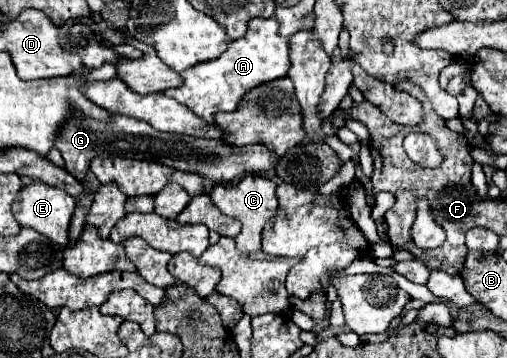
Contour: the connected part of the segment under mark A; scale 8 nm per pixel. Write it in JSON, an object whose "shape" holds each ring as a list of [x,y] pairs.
{"shape":[[[274,17],[270,19],[250,19],[248,31],[244,37],[230,41],[228,49],[212,61],[198,63],[186,71],[182,71],[182,87],[166,89],[164,95],[176,99],[178,103],[186,105],[190,111],[194,111],[200,119],[204,119],[208,125],[214,123],[214,113],[218,111],[234,111],[238,107],[238,101],[242,99],[242,93],[248,93],[250,89],[274,81],[278,77],[286,77],[290,69],[288,59],[288,39],[278,35],[278,21]]]}

